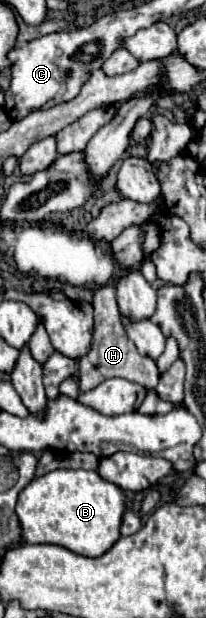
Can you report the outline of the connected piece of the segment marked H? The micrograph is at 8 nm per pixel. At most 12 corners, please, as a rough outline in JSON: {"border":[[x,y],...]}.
{"border":[[116,292],[92,294],[94,340],[78,360],[80,392],[116,376],[154,390],[156,362],[120,324]]}

